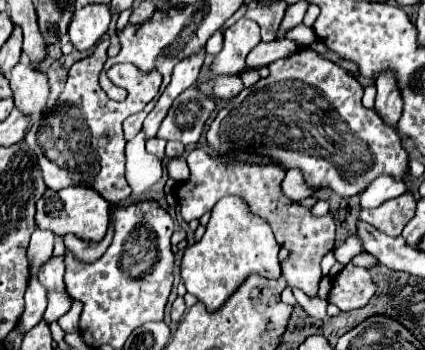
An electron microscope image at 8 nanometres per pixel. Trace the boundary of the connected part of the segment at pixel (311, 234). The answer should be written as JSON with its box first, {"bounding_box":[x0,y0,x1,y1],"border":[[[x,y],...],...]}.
{"bounding_box":[174,148,336,298],"border":[[[202,148],[192,150],[186,160],[190,166],[190,176],[186,182],[182,184],[178,182],[174,186],[174,196],[182,206],[182,218],[186,222],[202,218],[202,214],[210,212],[220,198],[228,194],[242,196],[248,202],[250,210],[272,226],[278,244],[290,252],[288,258],[280,262],[282,274],[288,280],[288,284],[304,290],[310,298],[316,298],[318,284],[322,280],[320,260],[324,258],[326,252],[334,248],[334,232],[336,232],[334,212],[328,212],[326,216],[314,216],[310,208],[304,208],[298,202],[286,198],[282,192],[282,180],[286,176],[286,170],[282,166],[224,160],[220,156],[212,156]]]}

